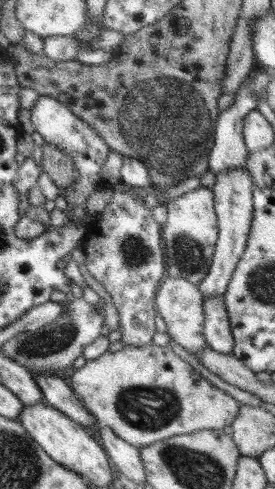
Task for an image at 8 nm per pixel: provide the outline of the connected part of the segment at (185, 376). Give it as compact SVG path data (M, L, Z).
M152 342L148 345L124 347L116 353L107 351L97 359L87 360L86 365L80 367L70 381L74 393L97 419L97 425L109 427L118 437L137 448L200 429L223 430L226 425L231 425L241 406L224 390L196 374L196 369L178 357L169 345L158 346Z

